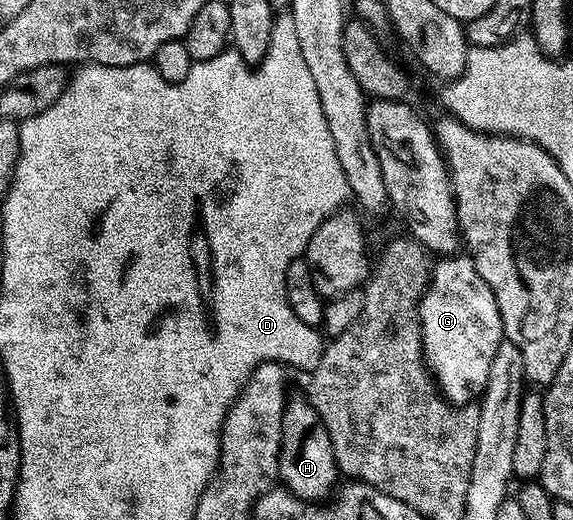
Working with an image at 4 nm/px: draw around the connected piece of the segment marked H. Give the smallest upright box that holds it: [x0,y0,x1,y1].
[278,395,340,503]

